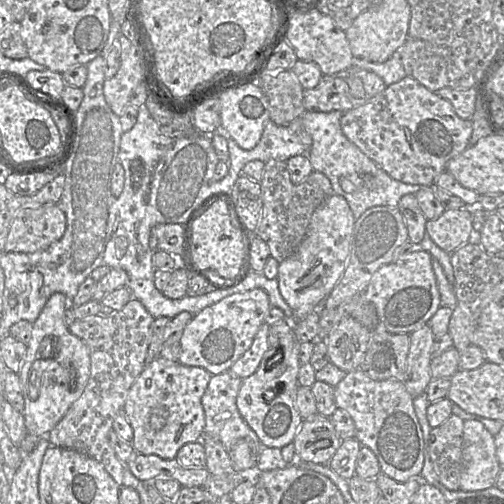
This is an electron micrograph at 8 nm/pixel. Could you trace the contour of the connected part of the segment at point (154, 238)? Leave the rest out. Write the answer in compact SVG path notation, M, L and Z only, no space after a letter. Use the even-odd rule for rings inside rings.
M157 224L150 233L150 246L154 251L165 251L183 257L187 241L187 226L184 224Z

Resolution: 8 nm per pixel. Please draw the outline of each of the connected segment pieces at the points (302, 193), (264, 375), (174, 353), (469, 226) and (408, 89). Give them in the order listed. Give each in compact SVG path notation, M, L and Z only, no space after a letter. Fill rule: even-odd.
M286 161L266 162L259 183L263 208L254 234L267 243L270 256L282 262L290 257L303 241L314 211L334 194L332 184L325 174L317 171L312 172L301 183L294 184L290 179Z
M293 327L287 334L274 336L274 349L269 348L258 369L244 378L237 396L237 408L246 423L257 435L260 444L265 447L282 449L291 444L303 422L295 405L300 368L298 341ZM283 343L283 355L278 358L277 347Z
M181 312L173 318L156 317L153 322L152 339L148 350L147 360L164 358L177 361L180 353L179 341L185 326L194 314Z
M466 208L445 210L438 219L427 221L426 234L442 250L452 253L469 242L473 231L473 217Z
M406 76L388 85L375 99L343 113L343 134L395 180L428 187L446 171L448 162L470 145L471 120L460 118L452 104Z

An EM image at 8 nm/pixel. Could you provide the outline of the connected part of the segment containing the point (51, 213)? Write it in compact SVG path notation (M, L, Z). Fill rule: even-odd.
M58 203L21 208L13 217L4 251L33 253L48 248L64 234L65 213Z

